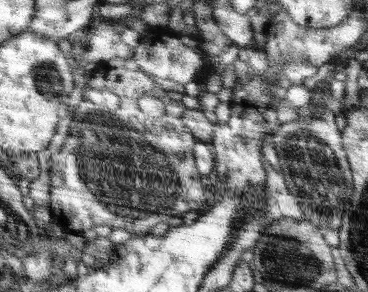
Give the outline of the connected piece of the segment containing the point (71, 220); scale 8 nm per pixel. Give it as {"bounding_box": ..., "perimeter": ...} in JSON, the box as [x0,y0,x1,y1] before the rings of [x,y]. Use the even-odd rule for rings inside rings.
{"bounding_box":[49,58,209,236],"perimeter":[[[113,58],[109,61],[97,62],[95,75],[91,77],[90,80],[91,82],[87,80],[87,84],[89,84],[91,88],[97,88],[97,90],[111,90],[113,94],[119,96],[121,104],[119,104],[119,108],[117,108],[115,112],[111,110],[111,114],[109,114],[109,116],[111,116],[111,122],[105,122],[105,104],[103,104],[103,102],[95,102],[95,104],[85,102],[85,104],[79,104],[79,106],[77,106],[77,110],[75,110],[75,120],[71,122],[71,132],[69,132],[65,144],[63,144],[61,150],[52,154],[51,158],[49,158],[49,178],[51,186],[49,209],[52,214],[52,220],[71,233],[92,236],[92,229],[94,226],[106,224],[113,229],[123,228],[128,230],[133,236],[143,236],[147,235],[155,224],[159,224],[159,222],[167,223],[171,216],[181,217],[182,214],[189,212],[189,210],[197,211],[199,208],[203,208],[203,206],[205,206],[205,198],[209,198],[209,195],[205,195],[205,186],[201,183],[202,176],[199,175],[199,171],[195,166],[193,146],[196,144],[197,140],[191,135],[191,132],[185,128],[182,121],[183,113],[188,108],[181,101],[171,99],[163,86],[159,83],[155,83],[150,76],[143,72],[143,70],[140,70],[139,66],[132,58]],[[143,95],[155,96],[161,99],[161,101],[165,103],[165,116],[161,116],[161,118],[149,118],[149,116],[145,116],[145,114],[139,110],[139,106],[137,106],[137,98],[141,98]]]}

